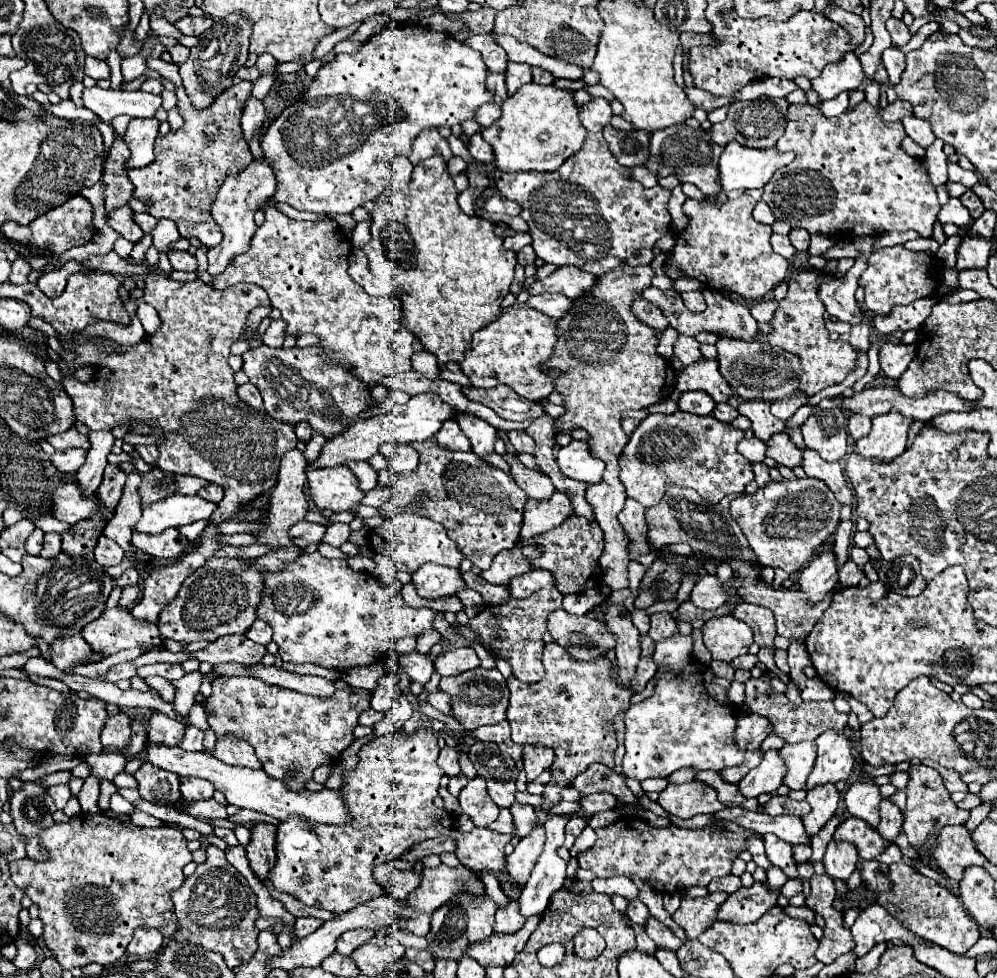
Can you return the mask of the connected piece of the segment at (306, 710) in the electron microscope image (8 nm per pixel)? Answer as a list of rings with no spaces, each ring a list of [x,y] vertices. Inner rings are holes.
[[[220,676],[212,682],[212,696],[206,698],[208,702],[208,724],[216,732],[216,736],[234,734],[236,738],[248,740],[248,744],[256,750],[258,760],[262,762],[264,770],[272,778],[284,780],[290,788],[304,788],[304,782],[312,778],[312,772],[318,766],[332,766],[340,760],[340,754],[354,742],[354,728],[358,726],[358,716],[368,710],[370,692],[360,688],[346,688],[336,690],[330,698],[314,698],[310,694],[300,694],[296,690],[286,690],[280,686],[270,686],[264,682],[256,682],[252,676]],[[288,768],[294,768],[296,776],[288,776]]]

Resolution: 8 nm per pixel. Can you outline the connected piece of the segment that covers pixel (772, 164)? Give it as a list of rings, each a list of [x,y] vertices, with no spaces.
[[[738,142],[724,146],[720,156],[720,184],[722,192],[764,188],[776,170],[790,164],[794,152],[780,152],[776,148],[748,148]]]

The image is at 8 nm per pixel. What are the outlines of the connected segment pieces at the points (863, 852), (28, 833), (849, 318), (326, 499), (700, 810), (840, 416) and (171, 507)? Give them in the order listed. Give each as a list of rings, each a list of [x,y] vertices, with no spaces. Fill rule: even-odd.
[[[846,818],[844,822],[840,822],[840,826],[834,832],[834,840],[852,842],[858,848],[862,860],[874,860],[892,844],[884,840],[876,828],[872,828],[868,822],[860,818]]]
[[[24,782],[18,792],[10,798],[10,814],[14,818],[14,826],[20,834],[26,836],[28,858],[46,860],[44,850],[40,850],[38,832],[46,830],[54,824],[52,814],[56,812],[54,800],[46,794],[46,786],[40,782]]]
[[[874,236],[856,238],[854,246],[862,252],[862,256],[856,258],[856,264],[848,270],[844,278],[834,276],[820,286],[820,300],[824,302],[826,312],[838,318],[840,322],[848,322],[852,326],[862,322],[862,310],[854,298],[854,292],[858,288],[858,278],[864,272],[864,266],[868,266],[866,260],[872,254],[872,244],[874,244]]]
[[[346,466],[308,470],[308,496],[320,510],[344,512],[360,504],[364,492]]]
[[[692,780],[686,784],[670,784],[660,792],[658,804],[672,816],[692,818],[696,814],[716,814],[724,808],[716,798],[716,790],[704,782]]]
[[[824,398],[802,426],[804,442],[826,462],[838,462],[848,454],[846,416],[834,398]]]
[[[174,494],[160,502],[146,506],[134,530],[148,532],[148,534],[160,534],[160,530],[166,530],[172,526],[178,528],[184,524],[192,524],[196,520],[208,520],[214,510],[216,510],[216,504],[206,502],[198,494],[194,496]]]

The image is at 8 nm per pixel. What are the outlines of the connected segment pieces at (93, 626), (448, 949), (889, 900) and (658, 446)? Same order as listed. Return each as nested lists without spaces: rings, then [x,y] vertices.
[[[128,608],[104,610],[100,618],[84,626],[82,636],[94,652],[104,656],[120,652],[122,648],[154,648],[162,644],[158,626],[140,622]]]
[[[460,894],[458,900],[450,900],[444,906],[440,906],[432,914],[432,930],[428,932],[428,952],[434,958],[454,958],[460,960],[464,956],[464,950],[478,942],[484,940],[494,932],[494,912],[496,912],[496,902],[492,902],[488,896],[478,898],[472,894]]]
[[[896,862],[888,866],[890,890],[876,892],[876,904],[884,906],[896,920],[902,922],[910,932],[922,936],[954,954],[966,954],[980,938],[978,924],[968,916],[964,906],[956,896],[938,886],[934,880],[918,874],[912,866],[904,862]]]
[[[674,412],[674,414],[650,414],[640,426],[632,432],[630,442],[620,454],[620,480],[626,486],[626,494],[638,500],[642,506],[654,506],[660,502],[664,494],[664,486],[684,486],[696,490],[706,502],[718,504],[728,494],[744,492],[744,486],[754,480],[750,462],[736,452],[736,444],[744,438],[742,430],[732,428],[730,424],[720,424],[714,416],[696,416],[690,412]]]

